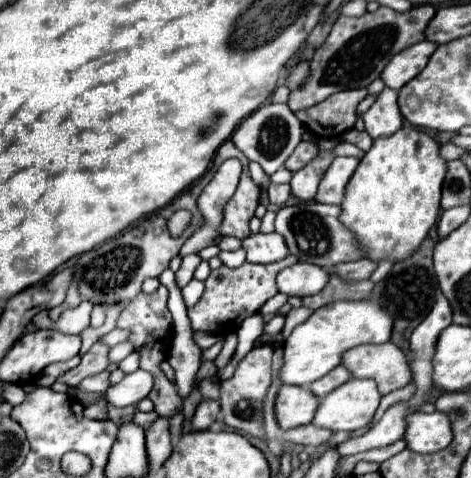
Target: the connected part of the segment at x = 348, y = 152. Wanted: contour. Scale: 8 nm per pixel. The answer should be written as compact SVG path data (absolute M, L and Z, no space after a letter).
M339 142L337 148L335 148L335 156L355 156L355 158L363 158L365 152L361 148L357 148L355 144L349 144L349 142Z

